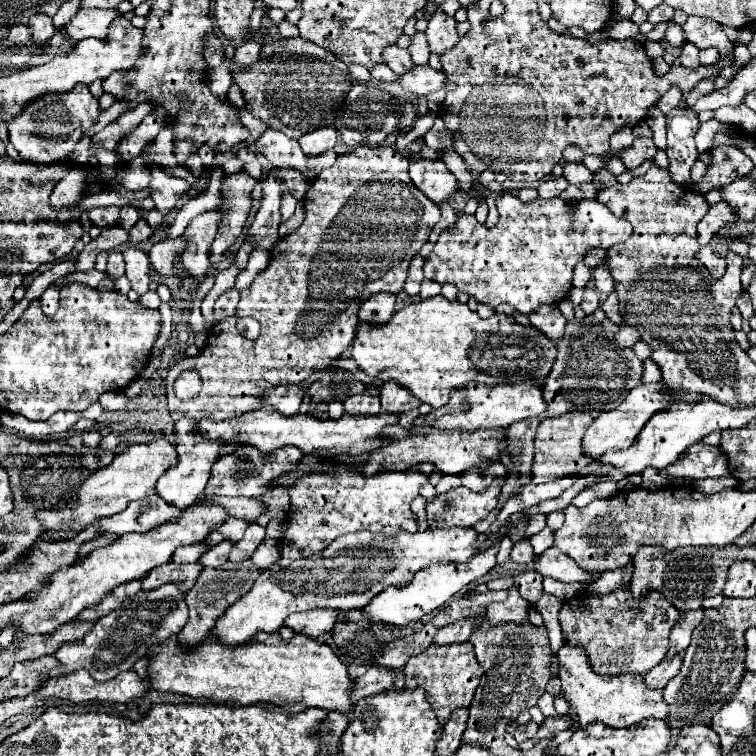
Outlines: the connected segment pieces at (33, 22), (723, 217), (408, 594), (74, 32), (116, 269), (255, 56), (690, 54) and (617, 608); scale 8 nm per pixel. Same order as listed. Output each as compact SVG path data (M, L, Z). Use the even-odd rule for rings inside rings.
M31 16L27 22L27 28L35 44L45 44L55 34L55 26L49 16Z
M723 200L719 204L713 204L709 208L709 212L703 216L703 220L699 222L697 226L697 238L699 238L699 244L705 246L711 242L713 236L717 236L717 232L723 228L723 226L731 226L737 222L737 212Z
M497 544L491 548L481 548L479 554L475 554L467 564L429 564L429 568L423 568L413 576L409 584L403 588L385 588L385 592L377 594L371 602L369 608L363 608L361 612L365 618L371 622L385 622L385 624L395 624L395 626L407 626L409 622L421 620L421 616L433 612L435 608L441 608L453 594L461 592L467 584L479 580L485 576L493 566L495 566L495 556L497 556Z
M81 8L75 18L63 28L69 40L79 42L83 38L101 38L105 36L109 24L121 16L119 10L99 10L99 8Z
M111 252L109 254L109 262L107 262L107 276L111 280L117 280L123 274L125 274L125 262L123 262L121 252Z
M243 40L241 46L235 50L235 60L239 68L249 68L253 62L259 60L261 46L255 40Z
M685 42L681 58L685 60L685 68L697 68L699 66L699 48L695 44Z
M629 586L617 588L605 598L587 592L565 602L559 612L563 638L569 644L585 648L591 670L597 674L645 674L657 666L669 648L669 632L677 624L681 612L669 604L659 592L651 592L643 602L633 604Z

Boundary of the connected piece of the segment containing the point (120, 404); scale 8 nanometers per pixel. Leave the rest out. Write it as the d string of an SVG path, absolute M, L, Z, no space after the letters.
M105 392L105 394L101 394L99 402L103 404L105 410L125 410L127 398L123 392Z

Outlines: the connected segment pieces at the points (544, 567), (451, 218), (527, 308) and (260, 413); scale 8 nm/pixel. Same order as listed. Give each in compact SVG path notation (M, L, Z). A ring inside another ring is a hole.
M549 548L545 550L537 562L535 562L535 570L543 576L551 576L559 582L579 582L579 584L593 584L595 576L593 572L587 572L583 568L577 566L577 562L569 556L565 556L563 552L557 552L557 548Z
M447 202L439 204L439 208L441 208L441 220L439 220L437 226L433 228L433 232L431 232L431 236L429 236L429 242L435 242L435 240L439 238L439 234L441 234L445 228L449 228L449 226L455 222L455 218L457 218L455 210L453 210Z
M503 194L497 197L496 206L499 213L498 223L492 228L481 224L485 228L483 230L485 234L481 234L481 244L475 244L477 250L481 250L481 254L469 256L463 262L461 260L441 260L435 254L431 254L425 260L423 272L427 280L435 280L439 284L447 284L447 282L455 284L459 292L473 296L481 304L487 304L493 308L499 304L509 304L523 316L531 316L543 304L557 304L559 300L567 298L571 290L573 268L577 262L581 262L587 250L611 248L613 244L627 240L629 234L633 232L627 220L617 218L609 208L605 208L597 200L579 200L577 210L569 212L569 208L565 206L565 202L560 197L551 199L538 197L533 201L523 203L517 196Z
M251 410L241 416L243 422L227 420L227 422L199 422L199 432L209 438L209 440L221 440L227 444L251 444L257 446L261 452L269 454L277 448L283 448L287 444L297 446L303 450L303 454L309 452L329 452L333 454L361 454L361 452L371 452L383 444L387 444L393 438L383 436L383 428L399 424L399 414L391 412L379 412L373 416L353 416L343 412L339 420L325 418L321 420L315 414L293 414L293 416L281 416L275 410Z

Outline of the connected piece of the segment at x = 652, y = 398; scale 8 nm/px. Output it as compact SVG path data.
M639 384L637 388L633 388L627 398L623 400L623 404L615 410L609 412L601 412L591 428L585 432L583 438L583 452L597 460L597 456L603 456L607 450L621 450L621 448L629 448L629 444L633 444L633 440L637 438L637 432L645 426L645 422L649 420L649 416L653 416L659 410L665 410L671 406L671 396L667 392L667 388L663 384Z

